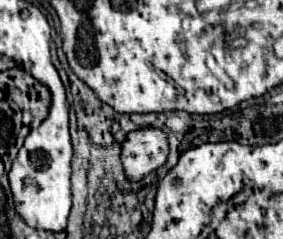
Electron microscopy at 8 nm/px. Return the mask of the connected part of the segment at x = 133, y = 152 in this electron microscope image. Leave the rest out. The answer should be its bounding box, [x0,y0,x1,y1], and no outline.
[121,128,168,180]

